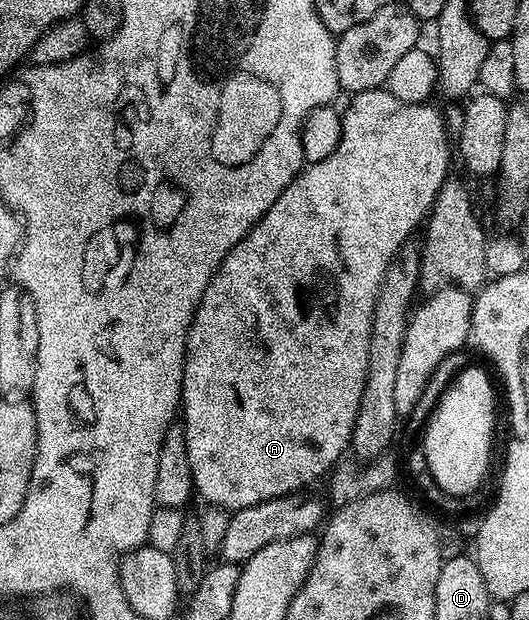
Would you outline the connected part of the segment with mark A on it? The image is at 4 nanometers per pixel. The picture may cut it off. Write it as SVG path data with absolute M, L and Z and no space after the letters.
M387 88L378 90L366 90L360 94L354 95L350 99L351 103L347 106L347 111L342 111L343 119L343 135L340 143L337 144L336 150L331 156L325 157L325 160L320 162L312 162L304 165L303 169L296 174L295 179L289 184L289 188L285 188L285 192L281 192L281 196L277 196L277 200L273 204L273 208L269 208L269 212L265 212L265 216L260 220L254 228L239 241L229 253L225 256L225 260L219 266L219 271L211 277L209 284L205 288L205 292L199 301L199 307L195 310L195 315L191 321L191 327L187 330L187 347L185 348L185 360L183 361L183 396L181 399L181 425L183 427L183 435L185 436L185 448L189 452L189 468L193 472L193 484L195 485L195 494L198 497L203 497L204 503L212 506L220 506L222 510L234 512L241 508L249 508L253 504L261 504L265 500L273 500L274 498L283 498L287 494L293 494L307 488L310 482L315 482L323 473L330 471L332 467L340 461L339 457L344 453L348 453L351 444L351 433L355 427L357 420L357 408L361 404L361 392L365 388L365 376L367 375L367 361L369 360L369 340L371 339L371 325L373 324L373 308L377 300L377 292L381 288L381 280L385 276L385 272L389 268L389 264L395 258L395 253L404 246L412 237L411 233L415 229L424 225L425 219L430 214L431 209L435 204L435 197L439 189L449 177L447 169L451 166L451 154L453 158L453 146L447 143L447 132L449 133L448 123L445 121L444 115L439 115L437 111L431 107L431 104L424 103L402 103L397 96L390 93Z

